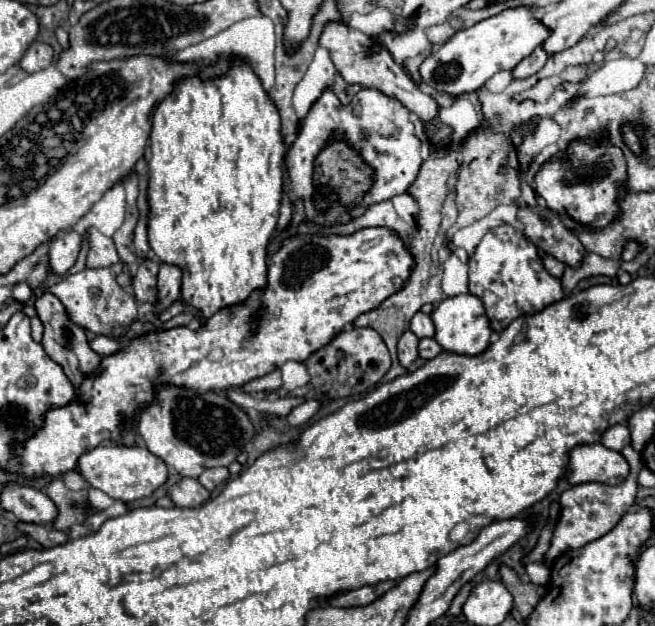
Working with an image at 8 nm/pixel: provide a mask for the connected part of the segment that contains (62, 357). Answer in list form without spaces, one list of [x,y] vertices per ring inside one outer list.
[[[43,293],[37,299],[35,307],[37,307],[39,319],[45,325],[45,333],[43,333],[43,341],[41,341],[45,353],[63,367],[65,375],[73,381],[73,387],[79,387],[79,379],[83,379],[83,375],[89,375],[91,371],[95,371],[95,367],[99,367],[101,357],[95,351],[91,351],[89,341],[85,337],[85,329],[71,323],[71,319],[67,319],[67,313],[63,311],[63,305],[59,303],[59,299],[55,299],[55,295]]]

